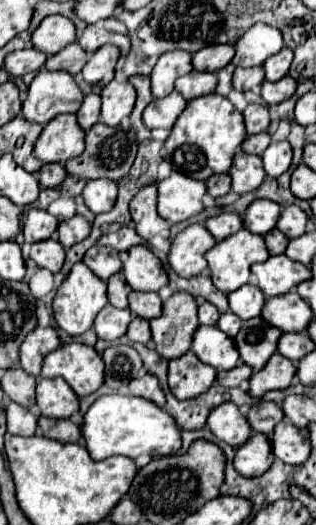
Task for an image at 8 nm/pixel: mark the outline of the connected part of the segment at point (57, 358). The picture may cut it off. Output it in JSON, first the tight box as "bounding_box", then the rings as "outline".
{"bounding_box":[41,343,103,397],"outline":[[[63,343],[43,359],[41,377],[63,377],[79,397],[85,397],[103,385],[103,359],[89,345]]]}

